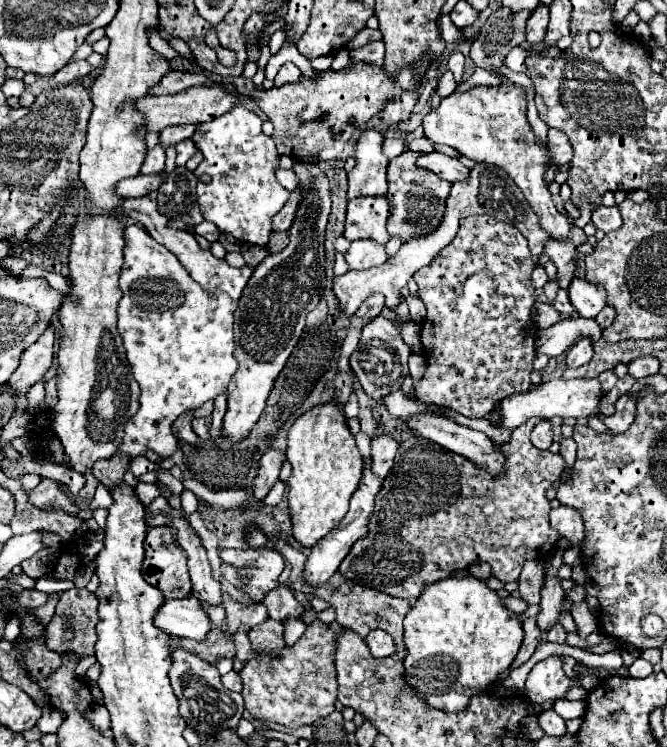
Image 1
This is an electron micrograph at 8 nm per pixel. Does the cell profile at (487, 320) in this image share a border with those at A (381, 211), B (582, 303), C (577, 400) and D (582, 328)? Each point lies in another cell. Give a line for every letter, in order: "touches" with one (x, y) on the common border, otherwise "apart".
A: apart
B: apart
C: touches (510, 395)
D: touches (534, 341)

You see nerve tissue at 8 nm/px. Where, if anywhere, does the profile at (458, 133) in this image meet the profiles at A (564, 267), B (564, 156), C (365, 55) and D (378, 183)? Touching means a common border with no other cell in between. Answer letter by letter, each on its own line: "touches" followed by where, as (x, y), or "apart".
A: touches (563, 239)
B: touches (549, 153)
C: apart
D: apart

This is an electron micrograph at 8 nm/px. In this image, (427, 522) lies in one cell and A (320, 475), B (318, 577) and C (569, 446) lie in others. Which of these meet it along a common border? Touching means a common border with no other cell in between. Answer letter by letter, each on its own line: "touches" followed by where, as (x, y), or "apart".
A: apart
B: touches (366, 526)
C: touches (564, 459)

